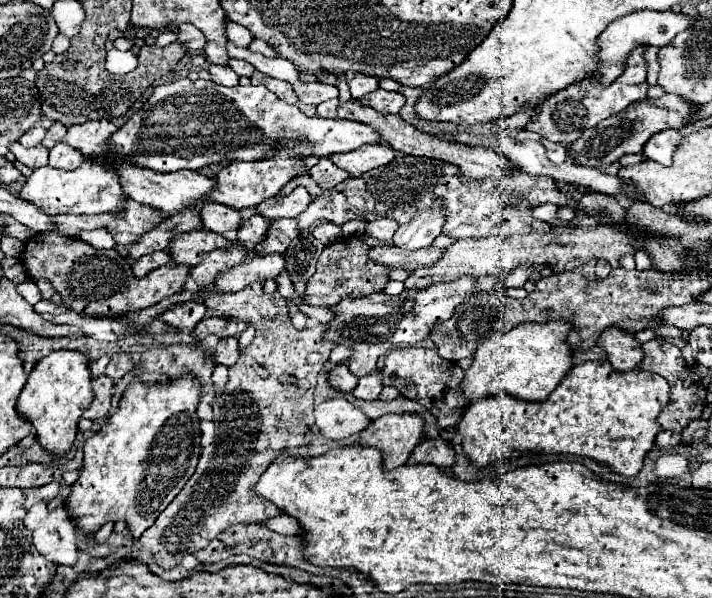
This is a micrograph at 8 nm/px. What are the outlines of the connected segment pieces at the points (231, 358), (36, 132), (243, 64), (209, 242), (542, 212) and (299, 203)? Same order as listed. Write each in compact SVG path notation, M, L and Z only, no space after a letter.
M230 337L230 339L224 339L224 341L220 339L218 341L216 351L214 351L214 361L218 365L232 367L238 357L240 357L240 351L238 351L238 339L236 337Z
M34 127L34 129L26 131L18 141L20 141L24 147L36 147L36 145L42 145L44 135L46 135L46 129L42 129L42 127Z
M230 59L228 65L230 65L238 75L246 75L246 77L250 77L250 75L256 71L248 61L242 61L242 59Z
M190 231L190 233L182 233L170 239L168 245L168 253L172 257L172 261L194 267L202 261L202 257L214 249L228 249L232 245L232 241L228 241L226 237L214 233L214 231Z
M544 203L544 205L536 205L534 209L532 209L532 217L538 217L540 221L546 221L546 223L550 223L550 225L572 225L572 223L568 223L568 221L562 221L562 219L558 219L558 205L554 205L554 203Z
M296 187L296 191L292 195L276 195L276 197L270 197L266 201L262 201L258 207L256 207L256 213L262 215L264 219L268 221L276 221L276 219L282 219L282 217L296 217L300 215L308 203L310 203L310 195L304 187Z

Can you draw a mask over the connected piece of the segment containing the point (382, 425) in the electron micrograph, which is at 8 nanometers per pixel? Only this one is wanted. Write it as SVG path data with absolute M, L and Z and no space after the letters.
M382 415L358 435L358 443L364 447L376 447L382 453L384 471L390 471L406 463L410 451L424 437L422 429L424 419L420 415Z

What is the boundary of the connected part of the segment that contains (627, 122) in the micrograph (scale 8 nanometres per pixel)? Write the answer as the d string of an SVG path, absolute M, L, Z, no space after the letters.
M662 95L660 99L648 99L648 101L638 101L626 107L626 111L620 111L618 115L612 115L610 119L604 119L598 123L598 127L582 131L582 137L570 143L570 153L572 161L582 167L608 167L616 163L622 155L626 153L640 153L644 143L658 131L662 129L680 129L682 125L688 123L688 117L696 113L696 109L684 101L678 99L678 95Z

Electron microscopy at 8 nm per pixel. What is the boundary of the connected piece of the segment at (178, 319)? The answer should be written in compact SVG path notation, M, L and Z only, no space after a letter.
M180 303L162 315L162 321L180 331L192 331L206 315L206 307L202 303Z

